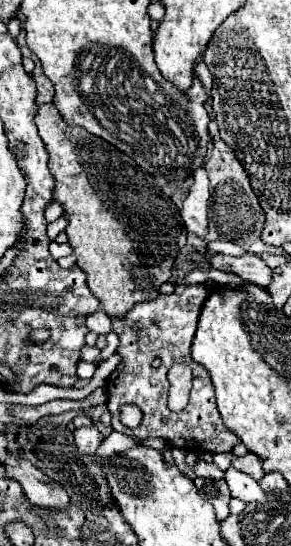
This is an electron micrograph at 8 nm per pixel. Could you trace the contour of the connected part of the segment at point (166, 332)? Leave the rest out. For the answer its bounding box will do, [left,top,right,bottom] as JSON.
[107,283,239,455]

